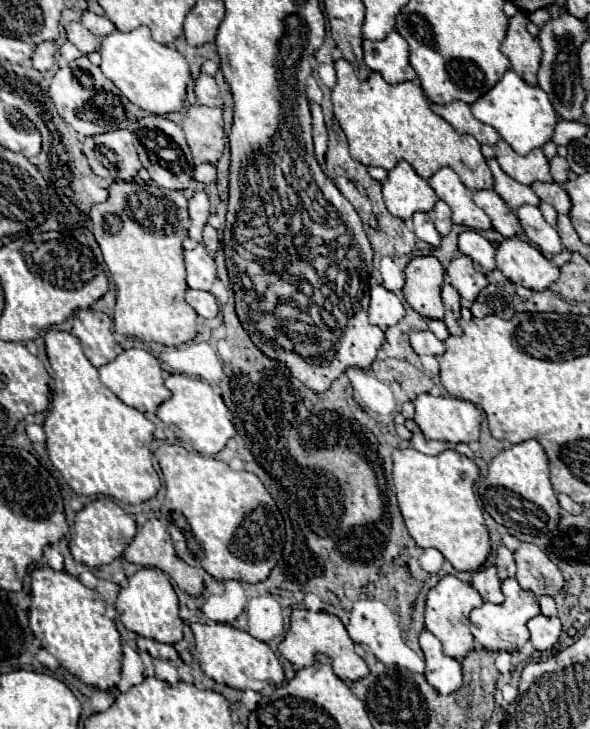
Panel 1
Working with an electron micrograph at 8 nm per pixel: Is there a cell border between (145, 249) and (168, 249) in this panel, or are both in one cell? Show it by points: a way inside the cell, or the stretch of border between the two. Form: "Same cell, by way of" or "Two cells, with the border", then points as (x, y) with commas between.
Same cell, by way of (157, 258)

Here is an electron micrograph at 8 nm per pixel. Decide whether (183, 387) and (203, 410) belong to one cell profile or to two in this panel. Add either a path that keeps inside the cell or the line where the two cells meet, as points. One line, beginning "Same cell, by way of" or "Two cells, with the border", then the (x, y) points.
Same cell, by way of (193, 400)

